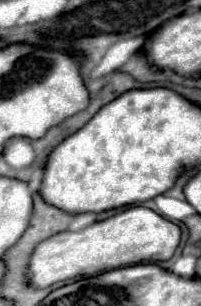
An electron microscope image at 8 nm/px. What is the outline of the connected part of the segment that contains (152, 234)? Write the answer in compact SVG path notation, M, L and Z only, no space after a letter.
M133 206L107 220L95 222L77 232L59 232L43 242L39 242L29 258L29 278L27 284L33 288L47 288L55 282L69 278L91 278L111 268L141 264L141 262L163 262L175 254L179 246L181 230L173 222L165 220L157 212Z

